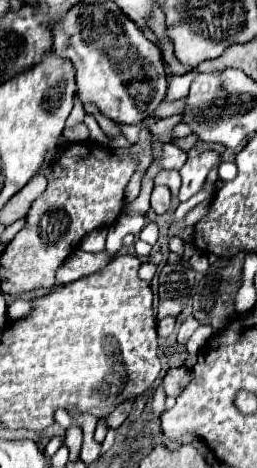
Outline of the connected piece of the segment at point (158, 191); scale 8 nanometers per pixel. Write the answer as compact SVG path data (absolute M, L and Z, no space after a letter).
M154 186L150 208L152 208L156 214L164 214L164 212L168 212L168 208L170 208L170 198L172 198L172 196L170 196L168 186Z

